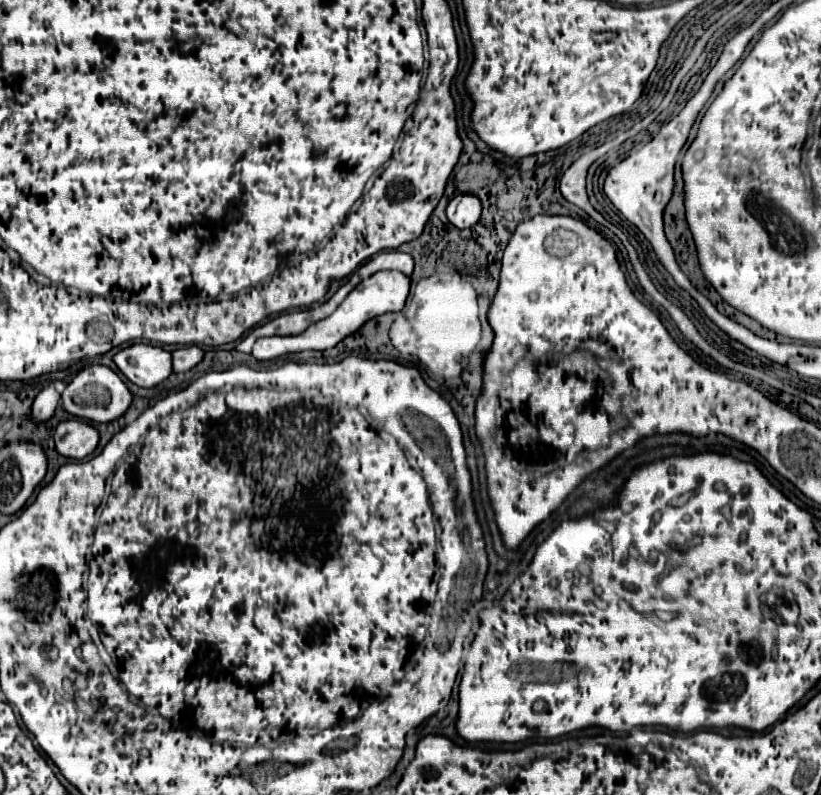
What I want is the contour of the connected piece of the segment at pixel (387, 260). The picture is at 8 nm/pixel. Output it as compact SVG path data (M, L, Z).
M382 251L382 253L374 255L370 261L366 261L358 275L366 277L368 271L364 271L364 269L368 269L370 275L374 275L376 271L382 271L382 269L396 269L396 271L402 271L406 275L412 275L414 259L402 251Z

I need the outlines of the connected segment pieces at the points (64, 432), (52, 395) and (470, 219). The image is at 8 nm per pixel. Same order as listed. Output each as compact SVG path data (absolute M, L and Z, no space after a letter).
M68 419L58 423L54 441L56 441L58 453L62 453L64 457L84 459L96 449L100 441L100 433L94 425L82 419Z
M54 385L42 389L42 391L38 393L38 397L34 399L34 403L32 403L32 415L34 415L38 421L50 419L50 417L54 415L54 409L56 409L58 401L60 401L60 393L54 389Z
M460 193L448 203L446 215L454 227L470 229L472 225L478 223L478 219L482 215L482 201L478 195Z

